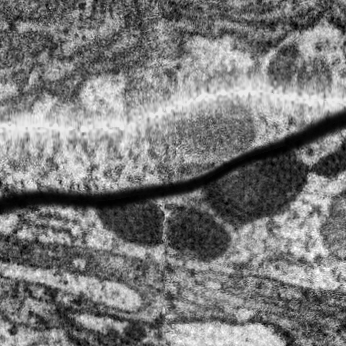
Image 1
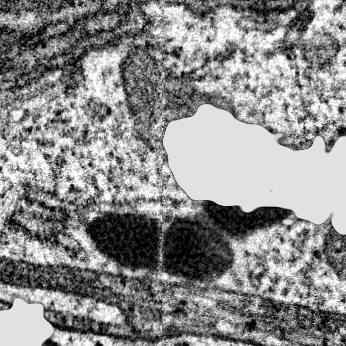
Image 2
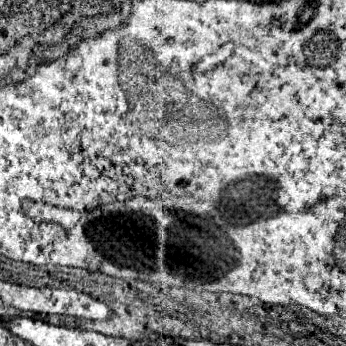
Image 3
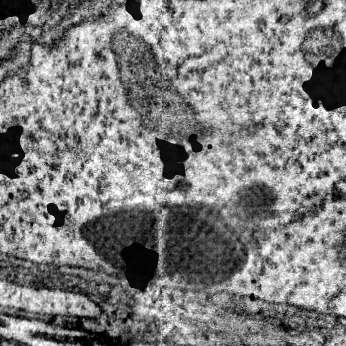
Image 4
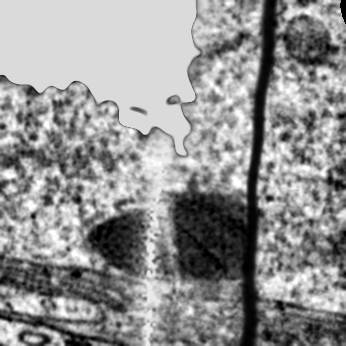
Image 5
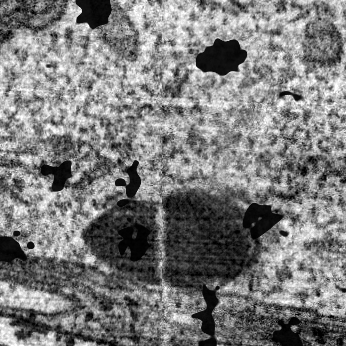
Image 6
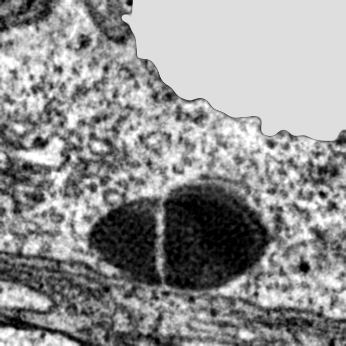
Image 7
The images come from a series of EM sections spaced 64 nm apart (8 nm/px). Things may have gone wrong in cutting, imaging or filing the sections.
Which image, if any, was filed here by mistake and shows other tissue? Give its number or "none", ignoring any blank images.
none

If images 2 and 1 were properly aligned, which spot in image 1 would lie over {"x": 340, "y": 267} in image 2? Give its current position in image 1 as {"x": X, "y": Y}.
{"x": 344, "y": 252}

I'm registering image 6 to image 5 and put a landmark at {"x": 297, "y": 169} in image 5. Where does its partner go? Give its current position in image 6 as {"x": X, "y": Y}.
{"x": 309, "y": 174}

